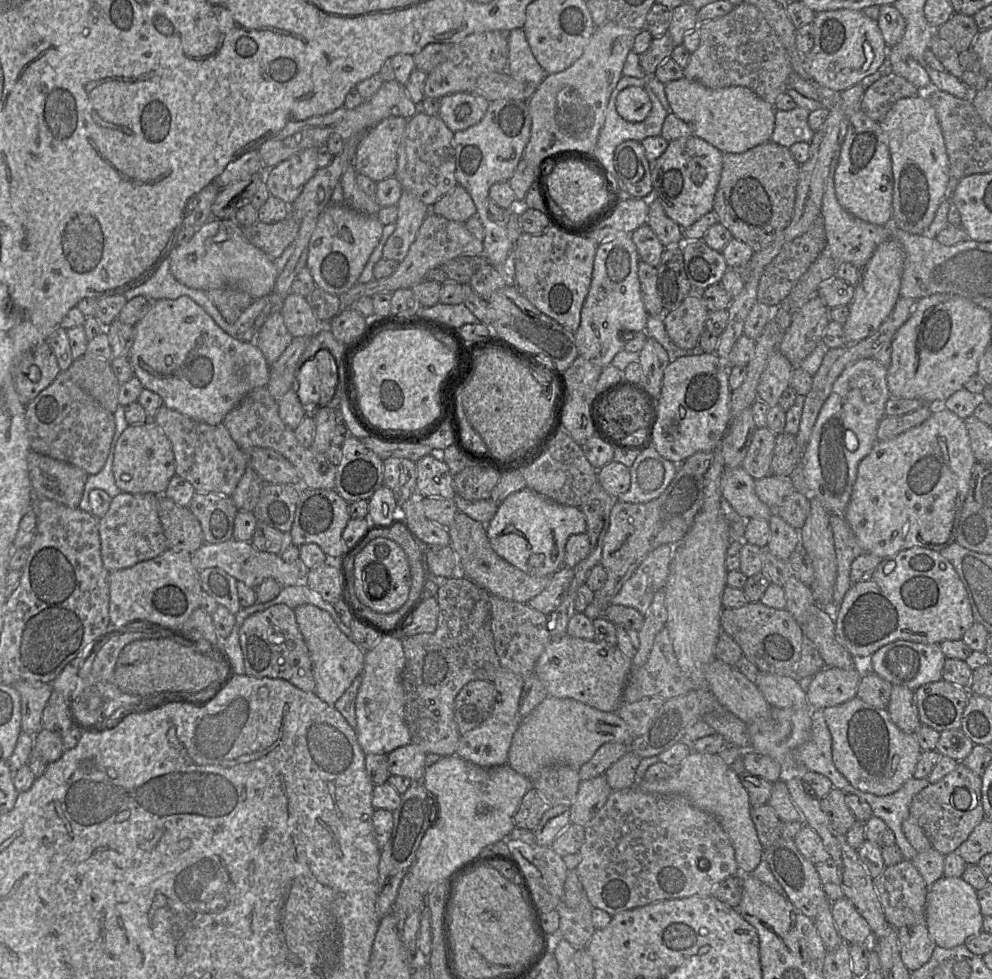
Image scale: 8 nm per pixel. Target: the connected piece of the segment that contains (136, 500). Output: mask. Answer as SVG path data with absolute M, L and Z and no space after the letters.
M125 493L113 497L107 513L99 519L100 553L108 572L129 568L157 557L167 549L158 515L158 496L153 493Z

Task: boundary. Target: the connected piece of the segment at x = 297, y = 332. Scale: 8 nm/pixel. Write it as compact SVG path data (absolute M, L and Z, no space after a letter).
M289 293L284 299L280 311L289 333L294 337L312 337L321 329L317 319L305 296Z

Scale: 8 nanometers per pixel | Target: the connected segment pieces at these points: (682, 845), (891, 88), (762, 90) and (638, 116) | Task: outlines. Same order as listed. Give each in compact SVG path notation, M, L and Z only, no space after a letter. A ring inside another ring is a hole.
M635 787L613 791L604 806L584 827L585 839L579 851L581 861L576 871L592 907L606 911L611 916L661 900L681 899L694 895L708 896L717 884L731 876L741 874L735 859L734 847L718 820L713 815L694 807L680 795L643 793ZM702 858L708 860L709 864L706 869L701 870L697 863Z
M888 70L866 88L860 108L872 120L880 123L901 98L917 96L922 91L905 78Z
M742 2L725 16L699 23L698 31L700 43L690 54L683 77L711 89L743 86L773 106L786 93L793 72L788 53L754 5Z
M626 87L616 98L616 111L628 122L642 122L651 109L650 97L642 87Z

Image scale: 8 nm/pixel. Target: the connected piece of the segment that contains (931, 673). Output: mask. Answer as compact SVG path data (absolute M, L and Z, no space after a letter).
M897 640L879 648L867 661L869 671L873 671L891 685L899 685L911 690L942 679L946 657L939 644L922 644Z

